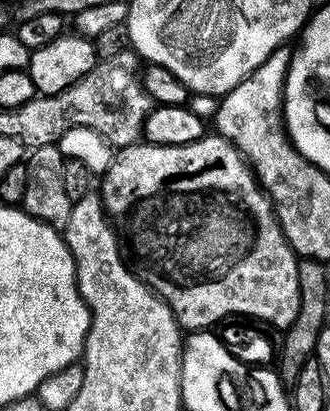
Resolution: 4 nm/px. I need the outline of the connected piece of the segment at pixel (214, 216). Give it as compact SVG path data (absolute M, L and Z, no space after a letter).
M204 135L199 141L193 143L185 143L184 145L152 145L150 143L136 143L133 145L124 145L118 150L111 158L111 165L107 172L102 174L101 181L103 181L103 189L101 188L101 196L103 199L103 207L107 210L108 217L111 218L124 246L127 245L131 248L131 257L129 253L129 268L134 273L137 279L141 279L151 290L156 293L162 301L173 311L175 322L179 324L180 330L183 331L207 331L218 323L222 317L234 318L236 315L239 317L254 317L256 321L262 321L268 326L276 325L279 331L286 331L293 323L293 319L297 319L297 307L299 306L299 284L297 283L297 267L300 263L300 258L297 256L295 248L287 241L286 235L283 234L283 228L279 222L278 217L275 216L275 206L272 205L270 197L267 195L267 190L259 183L258 177L255 176L254 169L247 164L242 153L233 144L226 141L224 137L218 135Z

